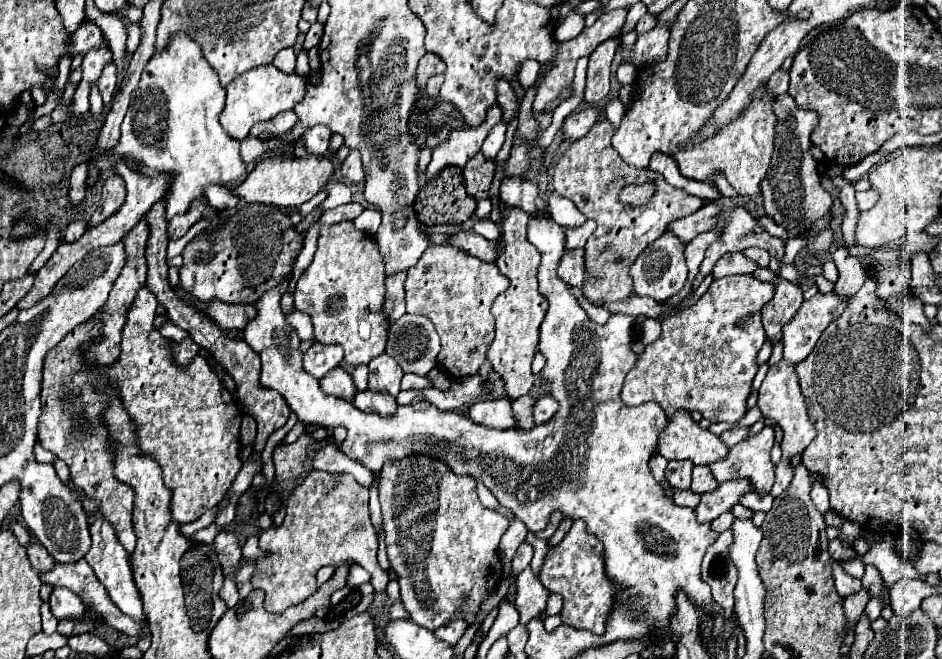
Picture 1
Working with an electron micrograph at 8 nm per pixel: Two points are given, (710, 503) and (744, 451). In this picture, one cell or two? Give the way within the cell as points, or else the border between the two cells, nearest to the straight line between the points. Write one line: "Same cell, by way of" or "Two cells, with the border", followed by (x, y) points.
Two cells, with the border (720, 485), (723, 482), (729, 481), (732, 477)

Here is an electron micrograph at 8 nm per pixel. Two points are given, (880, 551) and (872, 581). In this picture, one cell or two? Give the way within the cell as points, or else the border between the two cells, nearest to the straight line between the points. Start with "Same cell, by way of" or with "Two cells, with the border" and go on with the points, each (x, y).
Two cells, with the border (865, 563), (872, 564), (880, 572), (881, 578), (884, 582), (883, 596)

